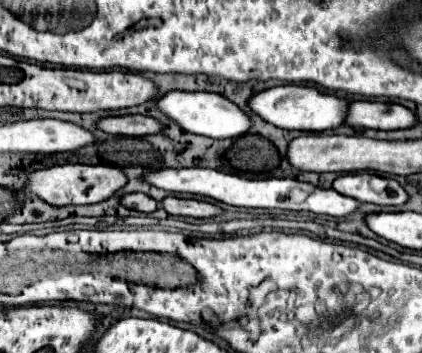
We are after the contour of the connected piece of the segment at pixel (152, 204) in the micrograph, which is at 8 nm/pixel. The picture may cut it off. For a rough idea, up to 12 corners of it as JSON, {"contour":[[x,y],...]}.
{"contour":[[144,193],[124,195],[122,205],[140,213],[158,209]]}

